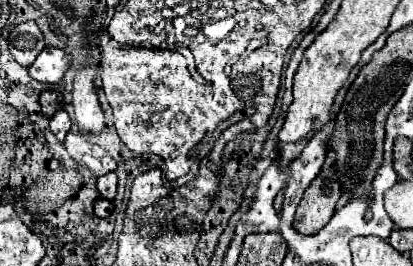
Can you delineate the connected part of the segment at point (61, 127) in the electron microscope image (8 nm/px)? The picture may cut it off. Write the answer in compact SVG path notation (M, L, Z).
M59 110L59 112L51 118L49 128L51 128L51 132L57 136L57 140L63 142L65 136L67 136L67 132L71 130L71 118L69 118L69 114L67 114L65 110Z

